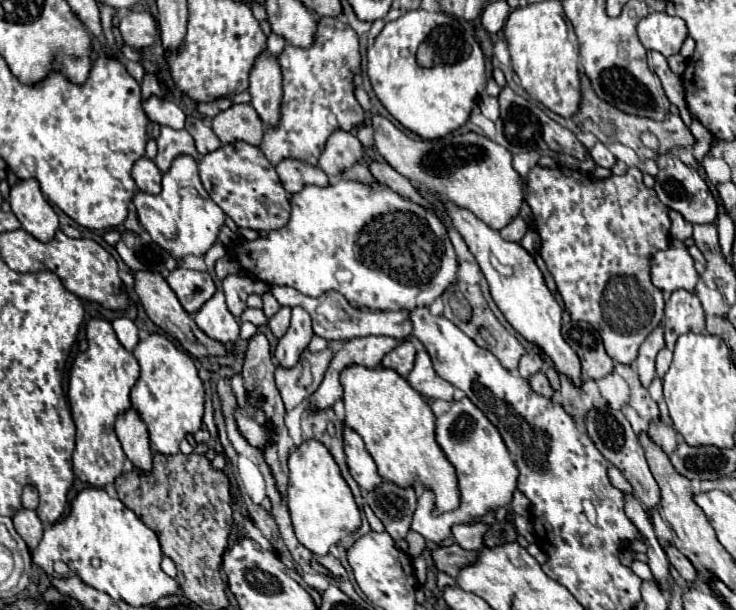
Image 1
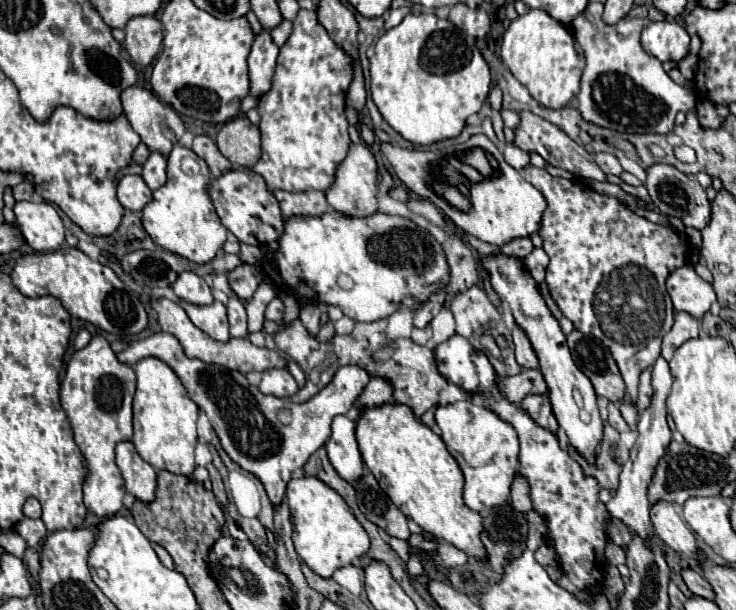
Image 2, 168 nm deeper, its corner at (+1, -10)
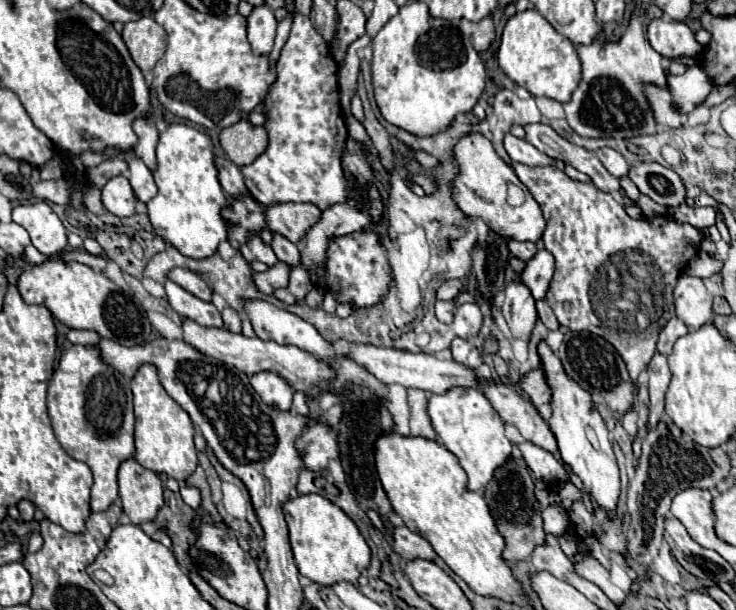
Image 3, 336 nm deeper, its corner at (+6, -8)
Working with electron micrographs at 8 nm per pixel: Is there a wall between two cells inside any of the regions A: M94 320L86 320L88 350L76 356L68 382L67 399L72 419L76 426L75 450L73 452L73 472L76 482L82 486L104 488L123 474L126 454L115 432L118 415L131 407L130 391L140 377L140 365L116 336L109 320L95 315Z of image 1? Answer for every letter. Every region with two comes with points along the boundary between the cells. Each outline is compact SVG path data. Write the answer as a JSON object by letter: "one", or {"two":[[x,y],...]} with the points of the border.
{"A":"one"}

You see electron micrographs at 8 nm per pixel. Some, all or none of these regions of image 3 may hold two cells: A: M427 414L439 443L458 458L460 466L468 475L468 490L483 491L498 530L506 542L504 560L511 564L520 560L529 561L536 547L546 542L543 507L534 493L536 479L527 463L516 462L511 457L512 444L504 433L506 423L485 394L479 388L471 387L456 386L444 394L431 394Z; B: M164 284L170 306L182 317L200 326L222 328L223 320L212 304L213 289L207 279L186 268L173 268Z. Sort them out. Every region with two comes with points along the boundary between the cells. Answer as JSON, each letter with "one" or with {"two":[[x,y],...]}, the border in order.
{"A":{"two":[[510,457],[493,472],[492,477],[482,488],[483,490]]},"B":{"two":[[168,279],[175,281],[201,299],[211,301]]}}

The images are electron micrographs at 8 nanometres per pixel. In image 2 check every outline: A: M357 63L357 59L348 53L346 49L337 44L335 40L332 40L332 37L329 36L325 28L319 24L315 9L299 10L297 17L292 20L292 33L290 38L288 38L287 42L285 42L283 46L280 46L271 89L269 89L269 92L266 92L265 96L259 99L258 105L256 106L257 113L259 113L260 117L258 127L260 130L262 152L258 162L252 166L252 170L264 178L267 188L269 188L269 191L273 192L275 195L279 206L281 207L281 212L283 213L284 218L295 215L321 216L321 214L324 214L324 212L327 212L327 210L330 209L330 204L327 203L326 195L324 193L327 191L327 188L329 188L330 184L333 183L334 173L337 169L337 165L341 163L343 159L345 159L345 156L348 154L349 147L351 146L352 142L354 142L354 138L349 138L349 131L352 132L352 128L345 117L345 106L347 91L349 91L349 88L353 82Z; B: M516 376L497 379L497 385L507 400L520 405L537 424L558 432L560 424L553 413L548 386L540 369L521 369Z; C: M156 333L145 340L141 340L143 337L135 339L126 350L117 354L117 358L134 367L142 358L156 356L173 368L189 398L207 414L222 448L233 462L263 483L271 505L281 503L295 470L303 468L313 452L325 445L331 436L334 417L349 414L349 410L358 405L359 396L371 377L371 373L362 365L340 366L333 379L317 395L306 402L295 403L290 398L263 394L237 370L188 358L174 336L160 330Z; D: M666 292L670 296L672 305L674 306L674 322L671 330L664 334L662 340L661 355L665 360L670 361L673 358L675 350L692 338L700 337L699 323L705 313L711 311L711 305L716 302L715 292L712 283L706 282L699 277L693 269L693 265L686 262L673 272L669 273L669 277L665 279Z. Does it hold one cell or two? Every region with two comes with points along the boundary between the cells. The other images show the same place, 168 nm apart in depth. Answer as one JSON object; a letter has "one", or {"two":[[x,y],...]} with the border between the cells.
{"A":{"two":[[273,192],[279,188],[288,190],[319,189],[323,193]]},"B":{"two":[[547,393],[529,394],[520,404]]},"C":"one","D":{"two":[[675,312],[677,310],[686,311],[700,320]]}}

